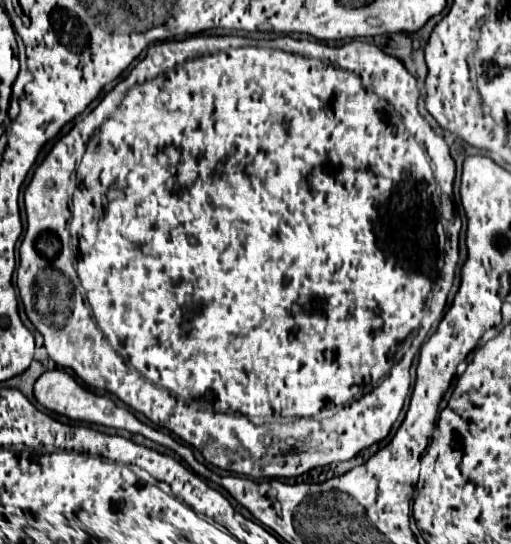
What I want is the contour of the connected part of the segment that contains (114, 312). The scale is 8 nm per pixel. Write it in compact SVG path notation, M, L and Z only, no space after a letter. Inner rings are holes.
M288 35L271 40L250 40L250 38L242 38L242 36L190 36L186 40L170 40L170 42L150 46L146 58L122 82L118 82L112 88L112 92L108 92L102 98L102 102L88 116L80 118L74 124L74 128L54 144L50 154L36 168L36 172L34 172L30 184L26 186L26 192L24 192L24 204L26 204L30 228L26 230L26 236L23 237L22 246L20 246L20 264L17 268L16 284L19 290L19 298L22 298L24 308L26 308L26 316L36 326L36 330L44 336L44 346L46 346L50 358L64 368L72 368L88 386L116 394L126 406L144 414L152 424L174 432L186 444L200 450L206 462L210 462L210 464L214 464L222 470L244 474L244 476L250 476L250 478L292 478L292 476L300 476L300 474L304 474L304 472L308 472L316 466L328 466L328 464L334 464L334 462L350 460L356 454L360 454L362 450L370 448L374 442L384 440L388 436L392 424L396 422L396 418L402 410L404 398L410 390L412 360L414 360L416 352L419 352L421 345L429 337L429 331L434 321L439 320L443 315L448 292L450 292L452 280L454 280L454 270L456 270L456 264L458 264L460 218L454 216L452 220L446 220L440 212L440 206L442 206L440 196L452 194L454 160L448 152L444 137L430 128L427 116L418 114L418 100L421 95L416 78L404 68L404 64L398 58L388 56L378 46L372 46L372 44L366 44L366 42L348 42L344 46L330 48L320 41L296 40L288 38ZM46 234L50 238L48 242L60 244L54 260L48 260L44 254L40 254L40 250L36 246ZM72 256L76 256L76 278L72 276ZM72 280L80 280L80 288L84 288L84 296L80 296L80 292L76 292L76 296L72 296Z

